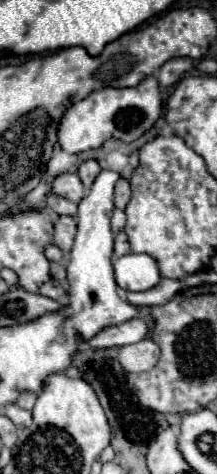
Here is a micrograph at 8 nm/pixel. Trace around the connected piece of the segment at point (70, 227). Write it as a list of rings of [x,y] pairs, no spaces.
[[[61,216],[57,226],[55,226],[55,236],[53,242],[63,250],[69,252],[75,240],[75,232],[77,232],[77,220],[73,216]]]

